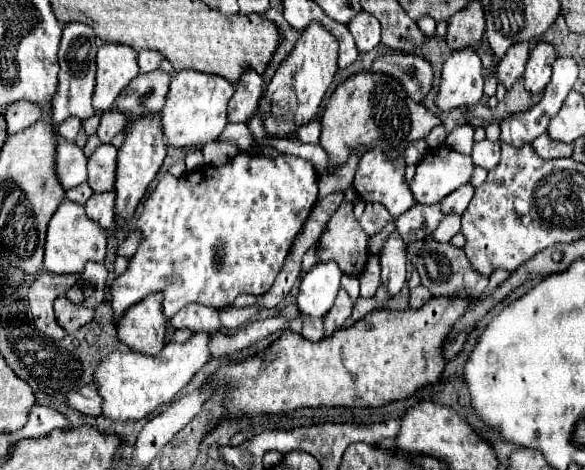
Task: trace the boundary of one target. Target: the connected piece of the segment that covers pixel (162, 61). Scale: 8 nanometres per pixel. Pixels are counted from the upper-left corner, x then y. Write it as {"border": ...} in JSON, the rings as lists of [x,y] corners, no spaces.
{"border":[[[141,50],[139,52],[139,68],[141,68],[141,72],[153,72],[153,70],[173,72],[169,60],[155,50]]]}

